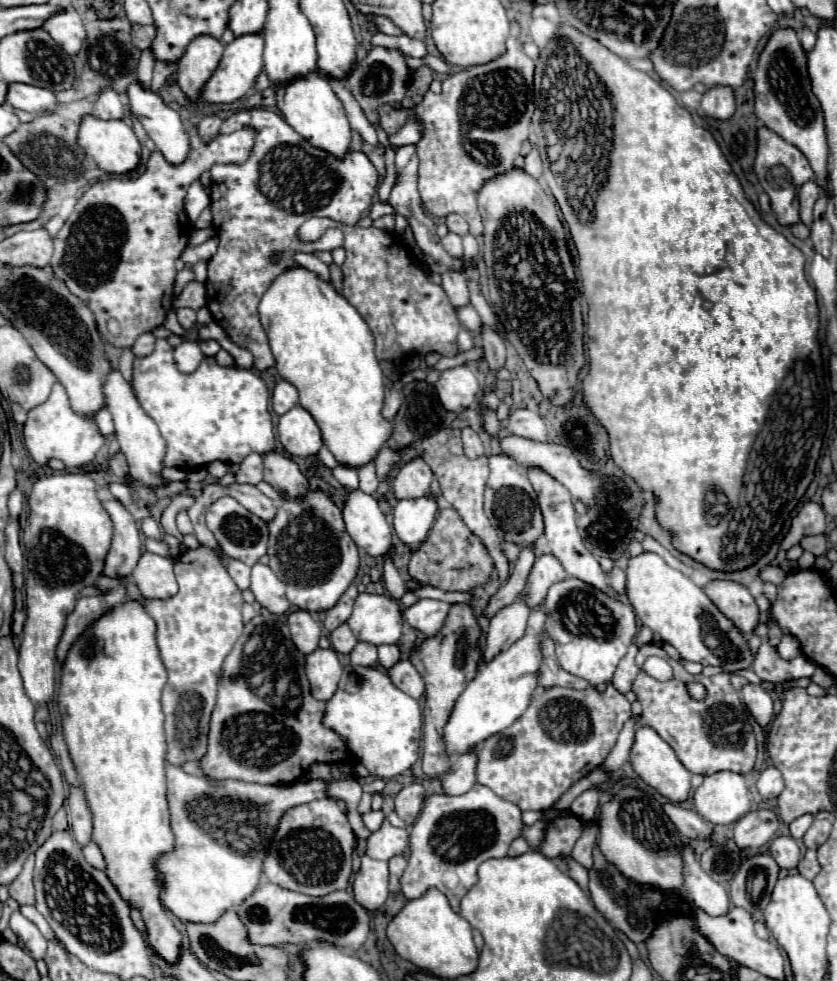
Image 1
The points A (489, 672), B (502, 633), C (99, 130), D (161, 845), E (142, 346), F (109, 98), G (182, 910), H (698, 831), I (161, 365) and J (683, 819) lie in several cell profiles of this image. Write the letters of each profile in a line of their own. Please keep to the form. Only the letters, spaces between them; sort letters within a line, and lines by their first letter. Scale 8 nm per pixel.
A
B
C
D
E
F
G
H J
I

